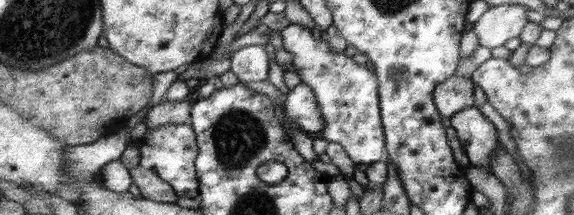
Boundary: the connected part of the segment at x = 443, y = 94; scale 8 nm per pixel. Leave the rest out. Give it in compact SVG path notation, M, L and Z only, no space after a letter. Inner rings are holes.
M452 75L447 81L441 82L434 92L435 105L444 118L474 107L475 83L470 78Z

